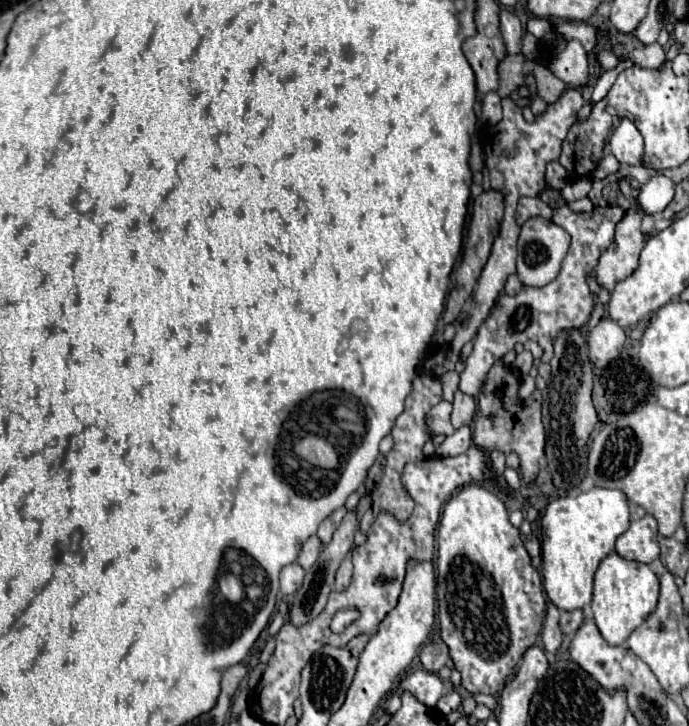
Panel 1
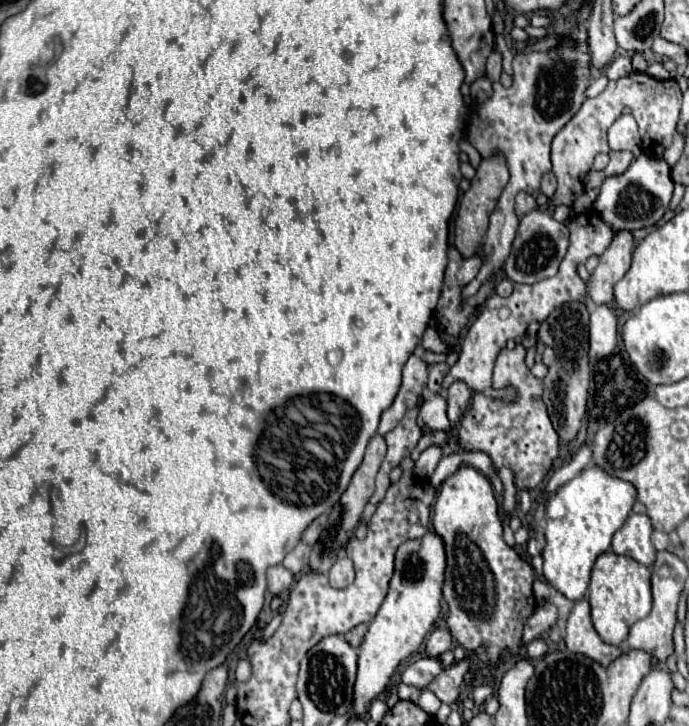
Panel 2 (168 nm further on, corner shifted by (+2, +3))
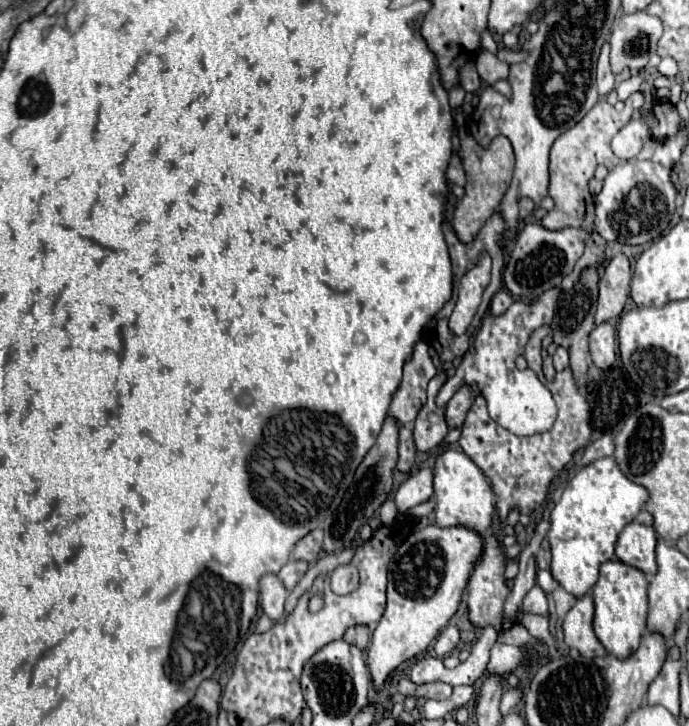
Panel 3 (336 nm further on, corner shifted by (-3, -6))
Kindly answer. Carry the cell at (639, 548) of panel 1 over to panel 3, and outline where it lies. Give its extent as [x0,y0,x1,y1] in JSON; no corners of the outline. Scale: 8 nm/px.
[615,522,657,574]

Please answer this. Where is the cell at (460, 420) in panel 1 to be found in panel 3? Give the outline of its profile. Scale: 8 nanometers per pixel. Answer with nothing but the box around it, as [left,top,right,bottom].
[445,386,475,428]

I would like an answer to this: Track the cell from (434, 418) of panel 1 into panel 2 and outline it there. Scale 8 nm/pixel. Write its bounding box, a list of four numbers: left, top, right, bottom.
[418,395,450,433]

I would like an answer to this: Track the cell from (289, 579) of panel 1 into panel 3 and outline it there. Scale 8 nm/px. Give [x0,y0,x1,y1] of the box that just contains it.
[259,574,287,620]

